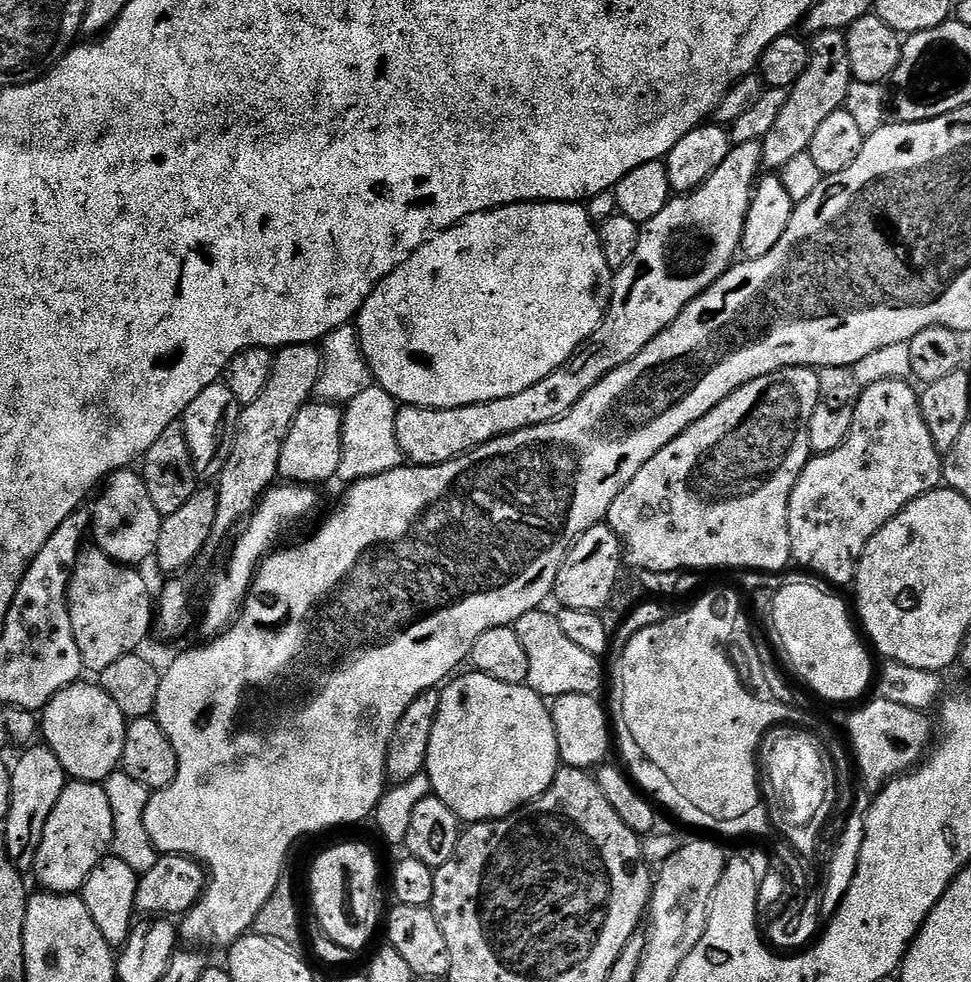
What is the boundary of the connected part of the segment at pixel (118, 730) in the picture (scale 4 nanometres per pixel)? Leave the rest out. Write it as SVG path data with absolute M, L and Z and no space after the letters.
M77 682L63 688L42 710L42 740L62 762L72 780L103 782L121 767L129 721L118 710L114 698L99 683Z

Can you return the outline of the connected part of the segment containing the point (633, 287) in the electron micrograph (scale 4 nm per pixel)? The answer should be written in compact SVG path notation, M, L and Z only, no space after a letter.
M760 141L738 144L706 182L699 184L693 192L673 195L655 218L642 225L634 258L615 273L612 300L598 330L594 330L592 337L561 368L530 386L530 390L510 394L510 398L461 408L397 407L396 437L405 461L416 466L450 462L455 456L494 438L530 426L542 426L566 415L586 390L654 342L689 302L701 296L715 280L722 278L727 268L732 267L740 252L744 216L761 172Z

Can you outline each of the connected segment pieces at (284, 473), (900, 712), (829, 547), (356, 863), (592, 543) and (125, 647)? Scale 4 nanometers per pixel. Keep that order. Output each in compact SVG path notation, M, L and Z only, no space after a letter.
M309 402L302 405L282 442L279 479L309 486L335 481L338 462L342 460L343 421L343 411L335 403Z
M873 698L865 708L860 708L848 720L848 736L852 739L851 755L854 757L858 776L864 779L863 791L875 794L890 780L911 772L925 759L933 743L932 724L919 708L898 706L890 702Z
M887 380L874 382L863 389L851 405L852 421L846 442L833 452L813 455L790 494L788 521L792 559L797 565L800 563L802 567L825 576L829 585L851 585L870 538L874 538L874 534L878 534L878 530L882 530L882 526L886 526L886 522L890 522L890 518L897 516L907 504L941 487L942 453L934 446L930 430L926 430L920 397L917 389L910 385L908 380Z
M340 844L337 848L328 848L312 864L312 908L316 911L315 923L338 946L354 954L372 940L376 932L376 879L380 872L376 869L376 856L364 844Z
M606 522L590 526L570 545L566 558L558 570L558 578L552 587L552 596L560 608L570 610L590 610L603 613L604 607L616 592L622 568L622 549L618 534Z
M88 546L81 551L80 557L72 571L72 581L68 583L68 609L70 610L70 626L74 634L74 642L78 642L80 663L93 674L106 670L118 658L133 655L136 648L151 633L154 628L154 592L148 589L148 584L139 576L135 567L119 564L111 560L102 549Z

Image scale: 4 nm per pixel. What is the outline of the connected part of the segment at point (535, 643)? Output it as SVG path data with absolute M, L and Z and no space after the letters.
M545 610L527 612L518 618L514 625L522 647L526 650L526 658L530 662L530 674L527 685L539 696L555 698L562 694L586 694L596 696L604 684L604 668L601 657L586 654L577 644L566 638L559 619Z

